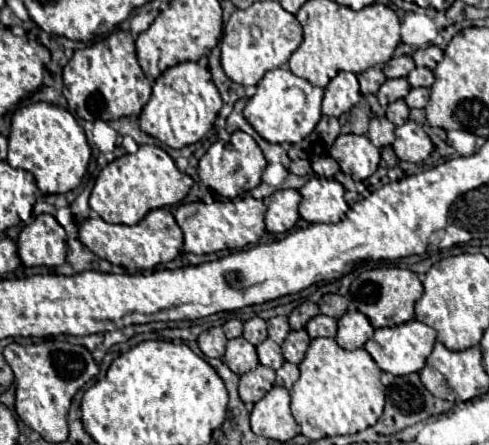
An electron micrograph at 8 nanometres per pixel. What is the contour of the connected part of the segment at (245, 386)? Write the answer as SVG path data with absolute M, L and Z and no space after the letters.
M258 366L256 370L250 370L240 376L240 398L244 402L258 402L272 386L274 386L276 372L268 366Z

